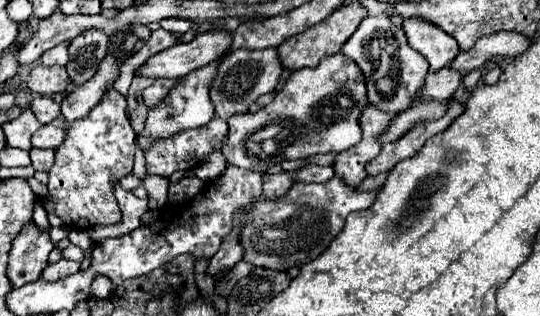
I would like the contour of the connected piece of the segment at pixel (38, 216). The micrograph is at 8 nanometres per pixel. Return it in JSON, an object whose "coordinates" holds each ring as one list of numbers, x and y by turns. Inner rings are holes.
{"coordinates":[[37,201,37,205,33,207,33,221,41,227,41,229,49,229,49,221,47,221,47,211,41,205,41,201]]}

